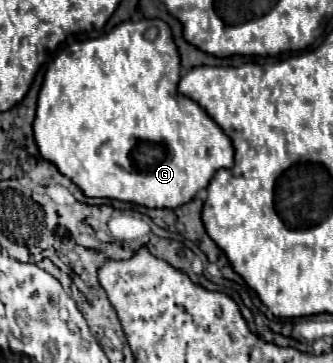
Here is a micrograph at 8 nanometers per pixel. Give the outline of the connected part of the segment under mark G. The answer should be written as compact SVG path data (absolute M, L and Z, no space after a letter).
M141 19L141 21L123 21L117 27L113 27L109 33L101 33L99 37L91 37L85 41L75 41L71 45L65 45L63 51L53 59L53 63L47 67L43 87L39 91L39 101L37 101L37 117L33 123L33 133L35 133L35 143L39 147L39 153L43 159L51 161L57 165L57 169L73 179L87 197L107 197L107 199L117 199L117 201L129 201L137 203L143 207L181 207L189 203L197 191L205 189L211 181L211 177L219 169L231 169L233 167L233 157L235 149L231 139L221 131L221 127L207 115L203 107L199 107L193 99L181 95L177 91L179 83L179 71L181 71L181 57L177 51L177 45L173 41L173 33L169 25L161 19Z

